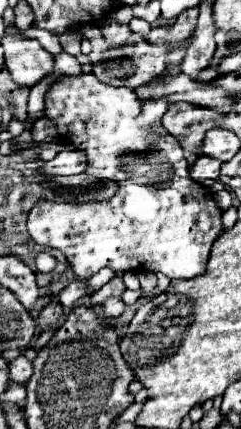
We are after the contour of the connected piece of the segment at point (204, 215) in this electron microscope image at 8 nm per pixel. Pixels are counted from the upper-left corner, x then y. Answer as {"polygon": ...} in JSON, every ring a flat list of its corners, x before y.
{"polygon":[[183,174,163,190,125,184,107,202,37,202,27,216,27,230,37,244,61,250,79,280,105,266,115,272,161,272,177,280,205,272,211,244,221,234,221,210,205,186]]}

